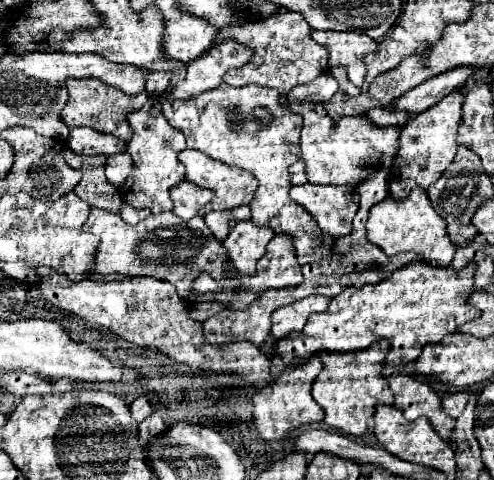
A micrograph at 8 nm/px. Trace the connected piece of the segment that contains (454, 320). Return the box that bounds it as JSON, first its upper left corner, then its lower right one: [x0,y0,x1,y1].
[273,262,477,366]

